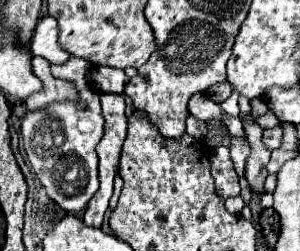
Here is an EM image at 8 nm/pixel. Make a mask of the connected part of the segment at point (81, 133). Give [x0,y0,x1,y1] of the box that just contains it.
[21,57,103,213]

